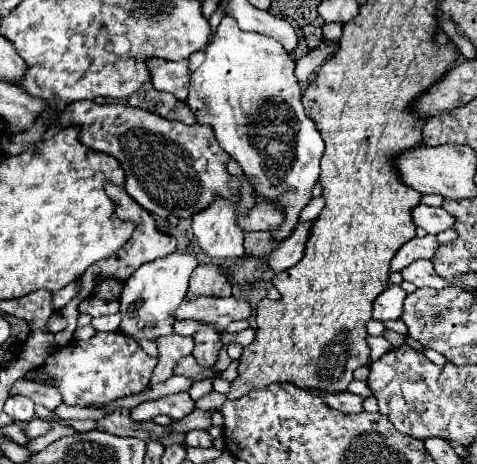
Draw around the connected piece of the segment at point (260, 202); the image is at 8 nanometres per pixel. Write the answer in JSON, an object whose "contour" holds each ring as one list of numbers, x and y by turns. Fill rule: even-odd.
{"contour":[[81,100,67,104,51,126,77,126,81,144,117,158,125,170,127,194,155,216,191,218,193,214,209,208,215,198,223,198,235,206,237,226,245,232,279,228,285,220,285,212,279,210,279,204,255,190,255,204,247,214,239,212,241,184,249,184,249,176,231,176,227,172,231,156,217,144,213,128,207,124,187,126,125,104,95,104]]}

